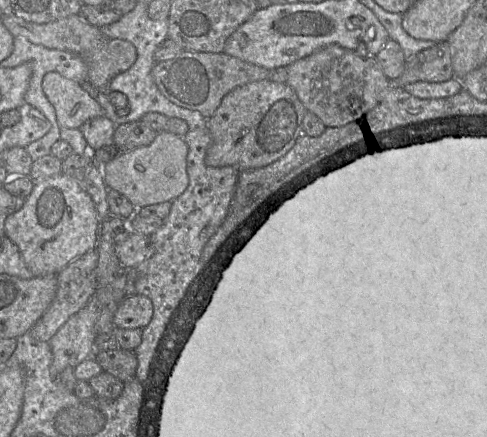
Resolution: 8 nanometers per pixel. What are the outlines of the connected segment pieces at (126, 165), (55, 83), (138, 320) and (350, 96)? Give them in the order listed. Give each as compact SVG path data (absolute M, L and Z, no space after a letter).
M161 131L151 144L124 151L105 163L104 180L108 188L113 188L126 196L136 208L173 201L189 184L187 154L188 146L183 137Z
M46 73L42 89L54 106L60 127L80 128L87 120L104 115L104 110L83 86L59 73Z
M129 293L118 305L114 314L117 328L143 329L153 316L151 299L139 293Z
M337 44L325 46L288 66L286 82L297 94L307 111L314 113L326 127L343 126L361 119L374 108L391 87L375 56L364 57Z

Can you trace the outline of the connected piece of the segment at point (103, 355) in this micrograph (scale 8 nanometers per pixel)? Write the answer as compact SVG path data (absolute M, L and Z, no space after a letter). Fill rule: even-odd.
M105 350L94 352L93 358L103 371L110 373L122 382L135 378L138 360L133 350Z

